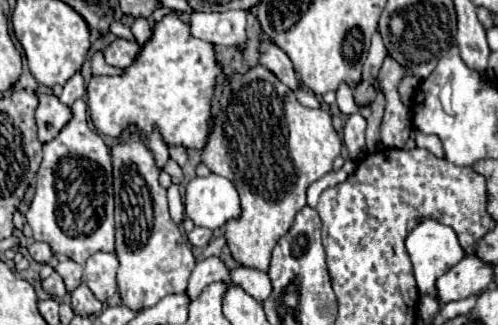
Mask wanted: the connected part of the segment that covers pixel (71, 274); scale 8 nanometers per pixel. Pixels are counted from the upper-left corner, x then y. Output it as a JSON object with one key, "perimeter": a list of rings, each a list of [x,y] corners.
{"perimeter":[[[64,259],[64,261],[60,261],[56,265],[56,271],[62,275],[68,291],[74,291],[80,285],[80,281],[82,281],[82,265],[78,265],[76,261]]]}

